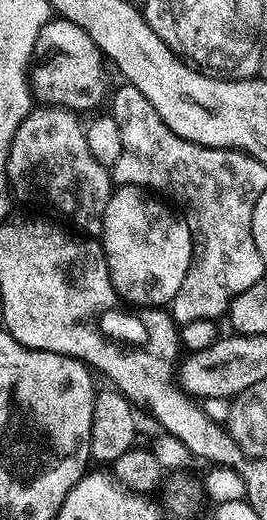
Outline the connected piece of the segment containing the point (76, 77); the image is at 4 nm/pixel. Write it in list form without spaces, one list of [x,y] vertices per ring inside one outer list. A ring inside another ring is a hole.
[[[60,17],[50,18],[43,25],[35,41],[33,62],[31,64],[31,90],[42,104],[51,107],[66,107],[68,111],[93,113],[101,102],[106,102],[105,67],[107,60],[101,50],[71,21]]]

